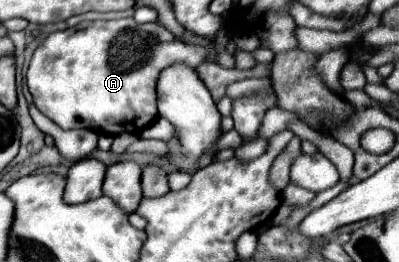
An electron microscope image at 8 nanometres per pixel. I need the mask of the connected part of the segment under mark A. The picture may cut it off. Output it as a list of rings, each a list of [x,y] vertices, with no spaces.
[[[134,18],[96,20],[50,34],[42,46],[36,48],[28,66],[26,82],[34,106],[64,130],[90,128],[112,136],[122,132],[138,134],[156,118],[156,82],[160,72],[174,64],[186,64],[194,68],[204,60],[206,52],[202,48],[176,42],[174,34],[160,22],[138,24]]]

